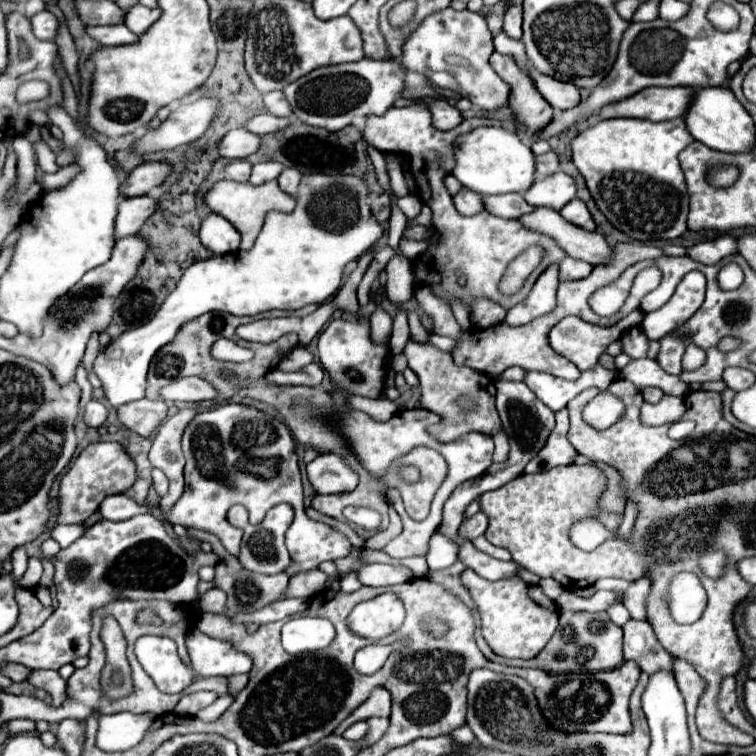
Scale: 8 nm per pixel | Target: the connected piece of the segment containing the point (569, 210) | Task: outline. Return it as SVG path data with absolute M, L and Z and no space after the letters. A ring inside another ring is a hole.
M572 199L572 201L560 211L560 215L562 215L566 221L570 221L570 223L586 229L586 231L596 231L596 223L594 223L594 219L592 219L586 203L580 201L580 199Z

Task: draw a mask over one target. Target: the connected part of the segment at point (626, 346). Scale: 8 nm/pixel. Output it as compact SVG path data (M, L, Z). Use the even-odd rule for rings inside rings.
M632 327L622 335L622 351L632 359L646 357L646 349L648 349L648 337L640 331L640 327Z

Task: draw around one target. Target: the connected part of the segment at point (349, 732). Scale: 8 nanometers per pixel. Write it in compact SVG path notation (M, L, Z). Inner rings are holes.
M358 721L358 723L350 725L350 727L344 731L344 737L346 737L346 739L354 739L354 741L358 741L358 739L364 737L366 729L368 729L368 725L366 725L364 721Z

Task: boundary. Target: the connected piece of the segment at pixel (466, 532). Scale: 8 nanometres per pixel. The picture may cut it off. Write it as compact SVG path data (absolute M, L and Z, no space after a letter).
M478 511L474 517L462 521L458 533L460 533L464 539L474 539L474 537L482 535L482 533L486 531L486 527L488 527L488 517L486 517L482 511Z

